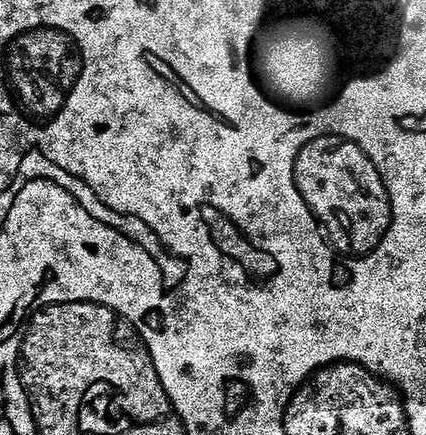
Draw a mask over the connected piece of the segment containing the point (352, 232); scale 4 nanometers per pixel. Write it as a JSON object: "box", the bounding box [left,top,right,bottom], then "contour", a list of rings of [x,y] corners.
{"box":[291,131,400,263],"contour":[[[325,131],[311,136],[302,143],[302,147],[298,147],[298,151],[294,151],[291,170],[296,189],[304,197],[325,238],[340,257],[340,262],[366,263],[366,259],[374,259],[374,255],[386,247],[386,239],[390,239],[400,212],[392,206],[395,194],[391,192],[389,182],[384,181],[380,169],[370,159],[370,151],[362,147],[358,138],[343,131]]]}

